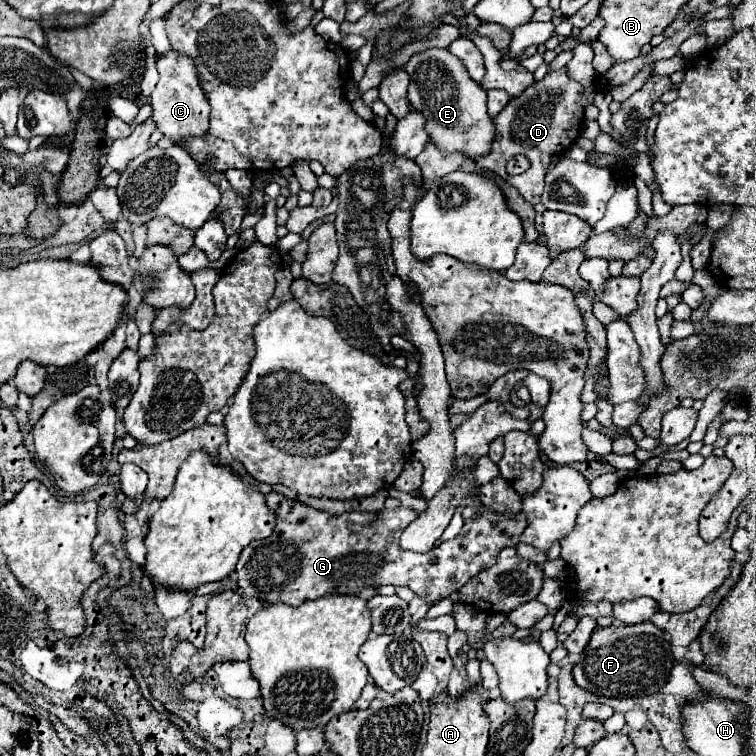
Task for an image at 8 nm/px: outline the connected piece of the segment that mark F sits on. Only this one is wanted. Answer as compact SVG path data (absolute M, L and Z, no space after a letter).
M642 622L634 626L596 628L588 648L582 652L582 660L574 666L572 674L580 688L598 696L650 696L664 688L674 662L676 660L664 630L656 628L652 622Z

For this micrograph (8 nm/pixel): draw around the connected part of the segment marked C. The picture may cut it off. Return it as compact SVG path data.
M170 50L168 54L158 56L156 68L160 72L160 80L156 84L156 90L150 96L150 106L152 106L150 120L176 146L186 148L184 138L200 138L208 132L210 104L198 84L198 76L196 76L196 68L194 68L192 60Z

